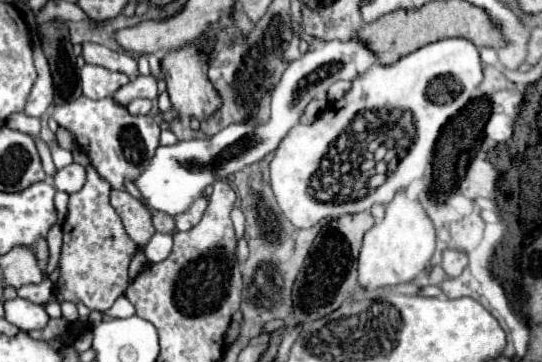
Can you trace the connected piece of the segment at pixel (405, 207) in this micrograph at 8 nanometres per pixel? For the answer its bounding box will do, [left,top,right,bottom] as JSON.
[359,192,435,290]

